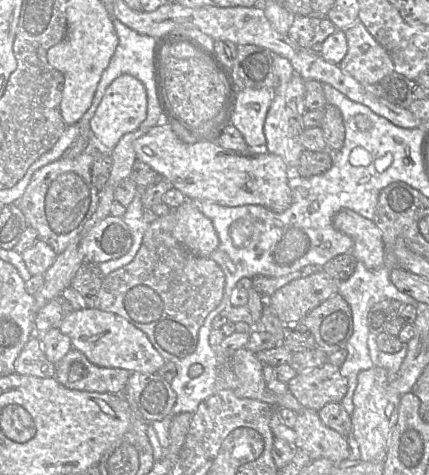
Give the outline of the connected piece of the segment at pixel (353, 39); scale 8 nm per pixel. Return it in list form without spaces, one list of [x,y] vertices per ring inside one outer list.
[[[356,21],[344,30],[348,51],[339,67],[361,84],[379,83],[394,72],[388,52],[375,40],[363,23]]]

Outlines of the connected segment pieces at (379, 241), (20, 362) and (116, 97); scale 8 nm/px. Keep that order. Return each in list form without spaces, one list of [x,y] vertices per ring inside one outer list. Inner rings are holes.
[[[342,209],[333,216],[332,224],[353,240],[351,253],[367,269],[376,270],[386,265],[382,233],[374,221],[350,209]]]
[[[34,334],[26,343],[15,361],[15,372],[36,377],[54,377],[55,365],[42,350],[40,340]]]
[[[123,74],[112,81],[98,105],[89,127],[93,141],[104,150],[112,150],[127,133],[138,129],[147,116],[147,92],[143,83],[129,74]]]

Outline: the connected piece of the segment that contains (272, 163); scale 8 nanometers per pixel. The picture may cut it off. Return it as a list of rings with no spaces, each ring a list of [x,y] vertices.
[[[164,120],[135,140],[133,146],[136,158],[149,165],[161,177],[169,180],[186,199],[197,202],[208,200],[229,207],[260,205],[276,213],[284,212],[292,204],[292,192],[288,185],[290,169],[281,157],[267,152],[265,148],[248,146],[245,150],[230,150],[216,142],[201,140],[188,144],[180,140],[172,126]]]

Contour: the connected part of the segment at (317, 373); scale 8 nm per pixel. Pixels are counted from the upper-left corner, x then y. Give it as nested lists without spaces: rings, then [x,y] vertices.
[[[330,362],[297,374],[288,383],[289,392],[295,396],[300,404],[315,411],[321,410],[328,403],[341,403],[348,391],[348,380],[341,374],[340,367]]]

